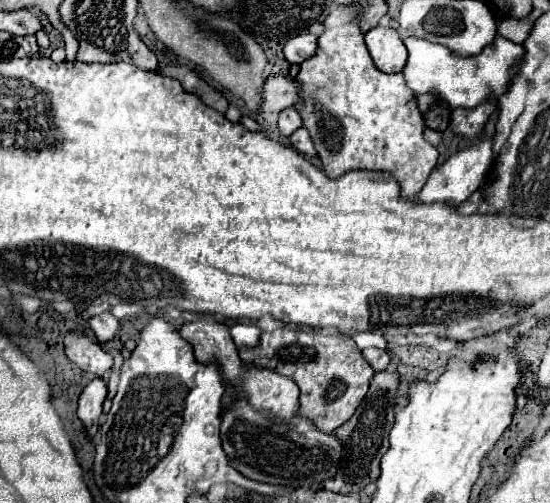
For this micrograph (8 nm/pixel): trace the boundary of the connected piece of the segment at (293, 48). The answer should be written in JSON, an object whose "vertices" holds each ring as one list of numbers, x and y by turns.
{"vertices":[[301,33,283,43,283,55,289,63,301,65,305,59,309,59,317,49,317,37,311,33]]}

